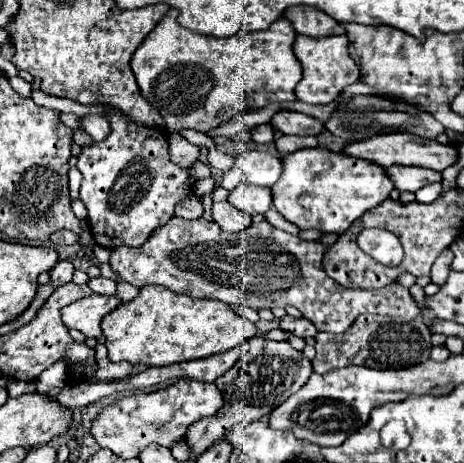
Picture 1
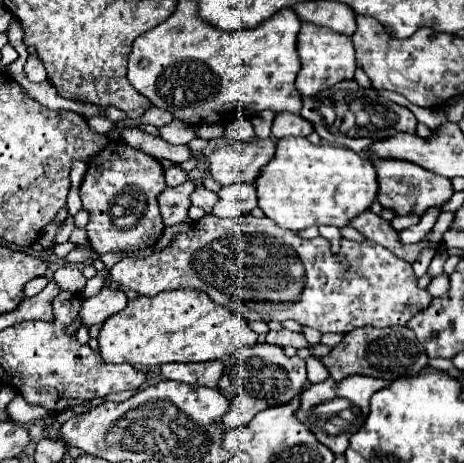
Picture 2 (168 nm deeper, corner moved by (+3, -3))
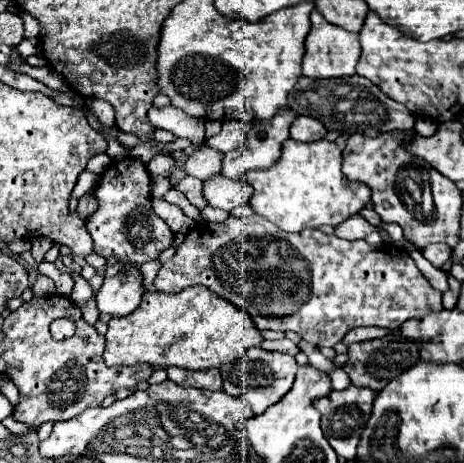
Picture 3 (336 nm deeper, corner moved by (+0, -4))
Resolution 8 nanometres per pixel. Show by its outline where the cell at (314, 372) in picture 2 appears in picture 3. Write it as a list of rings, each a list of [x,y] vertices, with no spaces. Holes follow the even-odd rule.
[[[343,369],[331,371],[329,377],[331,377],[331,383],[333,383],[333,387],[335,387],[337,391],[343,391],[343,389],[347,389],[347,387],[351,385],[351,379],[347,379],[347,373],[343,373]]]

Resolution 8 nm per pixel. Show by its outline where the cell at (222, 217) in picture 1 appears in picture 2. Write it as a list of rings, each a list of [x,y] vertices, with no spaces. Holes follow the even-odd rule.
[[[196,186],[196,190],[192,192],[192,204],[202,208],[206,214],[212,214],[212,208],[216,206],[216,200],[218,200],[218,194],[206,190],[204,186]]]

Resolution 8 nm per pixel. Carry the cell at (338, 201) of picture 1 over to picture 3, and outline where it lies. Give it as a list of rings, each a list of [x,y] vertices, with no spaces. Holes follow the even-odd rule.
[[[287,139],[283,143],[283,155],[269,169],[255,169],[243,173],[255,189],[249,205],[253,213],[269,219],[283,231],[303,231],[305,227],[337,227],[371,201],[371,191],[363,183],[351,183],[341,173],[341,149],[331,141],[299,143]]]

